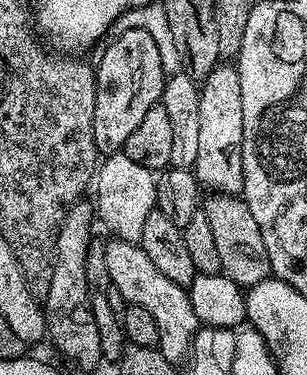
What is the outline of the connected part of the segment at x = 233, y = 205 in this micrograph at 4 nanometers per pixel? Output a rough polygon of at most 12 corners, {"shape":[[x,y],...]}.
{"shape":[[209,193],[223,275],[243,288],[271,275],[261,230],[243,197]]}

